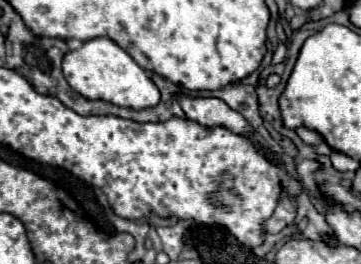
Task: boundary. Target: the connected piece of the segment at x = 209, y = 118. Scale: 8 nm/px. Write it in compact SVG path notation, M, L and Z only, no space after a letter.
M175 92L173 98L181 104L187 118L201 122L203 126L225 126L231 132L239 132L245 136L255 134L247 120L239 112L231 110L221 98L191 98L183 92Z

